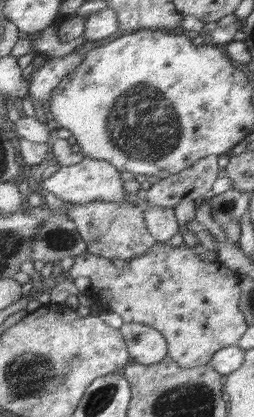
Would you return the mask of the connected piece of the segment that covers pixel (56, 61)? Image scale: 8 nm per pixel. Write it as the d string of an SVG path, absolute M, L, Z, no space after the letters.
M78 49L63 57L47 57L45 63L38 68L29 81L29 90L36 101L42 101L47 107L51 93L58 87L60 81L74 68L82 63L85 53Z

